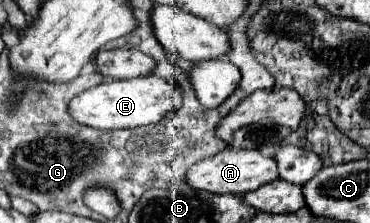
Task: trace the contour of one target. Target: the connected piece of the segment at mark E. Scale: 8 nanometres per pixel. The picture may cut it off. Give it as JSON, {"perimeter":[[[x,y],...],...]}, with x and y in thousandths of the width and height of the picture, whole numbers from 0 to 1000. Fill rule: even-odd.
{"perimeter":[[[403,332],[354,359],[273,368],[268,386],[224,404],[186,457],[186,520],[197,520],[203,547],[246,574],[316,583],[316,574],[370,574],[430,547],[451,502],[478,493],[484,475],[489,475],[484,386]]]}

